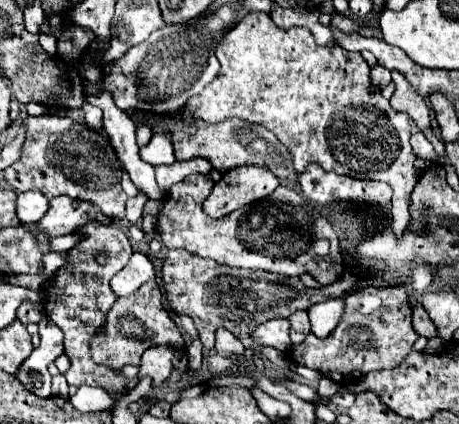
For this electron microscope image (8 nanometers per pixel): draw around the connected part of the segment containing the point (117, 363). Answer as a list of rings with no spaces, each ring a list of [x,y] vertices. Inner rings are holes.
[[[148,281],[134,295],[118,299],[114,309],[110,309],[106,317],[106,327],[98,335],[92,337],[92,357],[96,363],[108,365],[112,369],[122,369],[124,365],[138,365],[140,355],[152,347],[154,343],[172,343],[184,345],[184,337],[180,335],[172,315],[162,307],[162,291],[156,281]]]

